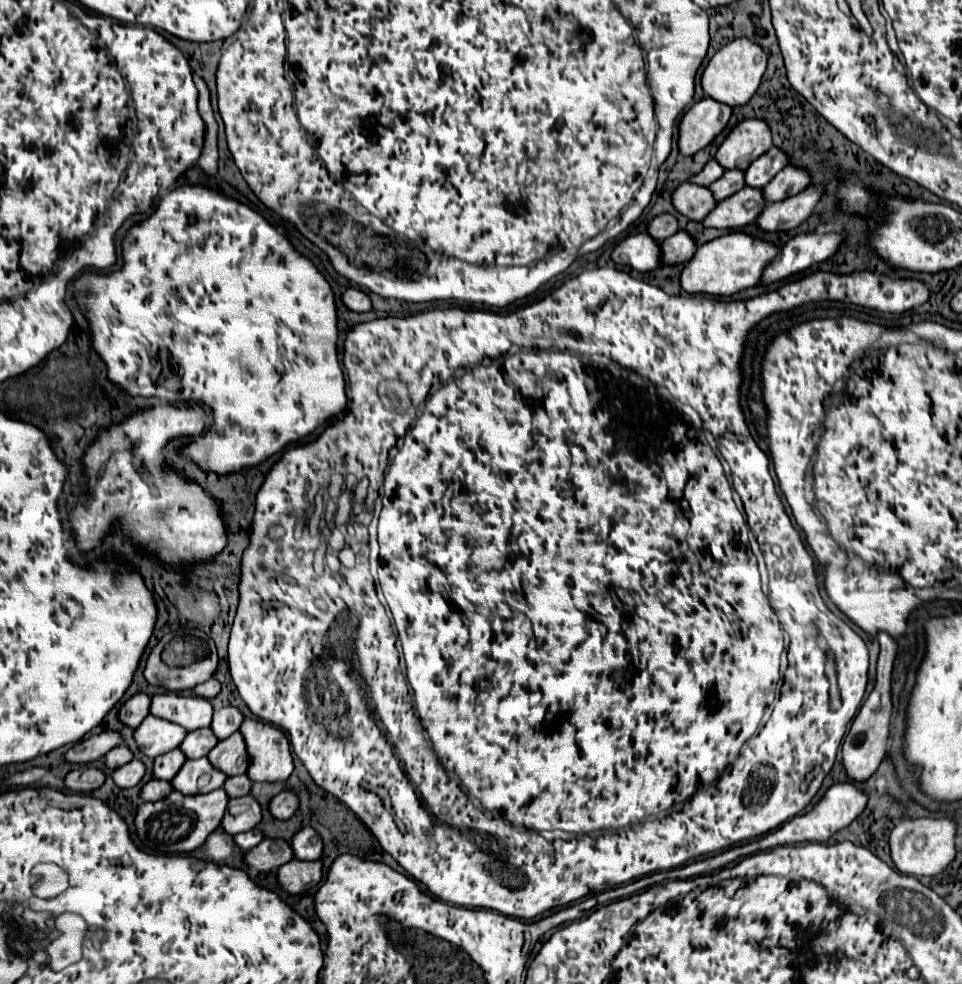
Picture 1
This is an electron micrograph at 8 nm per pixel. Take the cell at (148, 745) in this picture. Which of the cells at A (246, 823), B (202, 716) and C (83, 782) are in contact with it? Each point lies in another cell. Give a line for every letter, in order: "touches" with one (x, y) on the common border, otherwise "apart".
A: apart
B: touches (169, 721)
C: apart

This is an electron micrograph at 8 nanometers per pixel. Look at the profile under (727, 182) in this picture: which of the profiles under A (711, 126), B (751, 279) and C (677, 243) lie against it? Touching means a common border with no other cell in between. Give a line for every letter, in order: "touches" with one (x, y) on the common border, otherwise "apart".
A: apart
B: apart
C: apart

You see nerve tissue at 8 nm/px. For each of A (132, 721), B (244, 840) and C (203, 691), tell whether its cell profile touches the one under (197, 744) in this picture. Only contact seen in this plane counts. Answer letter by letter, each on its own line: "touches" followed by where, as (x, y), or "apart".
A: apart
B: apart
C: apart

